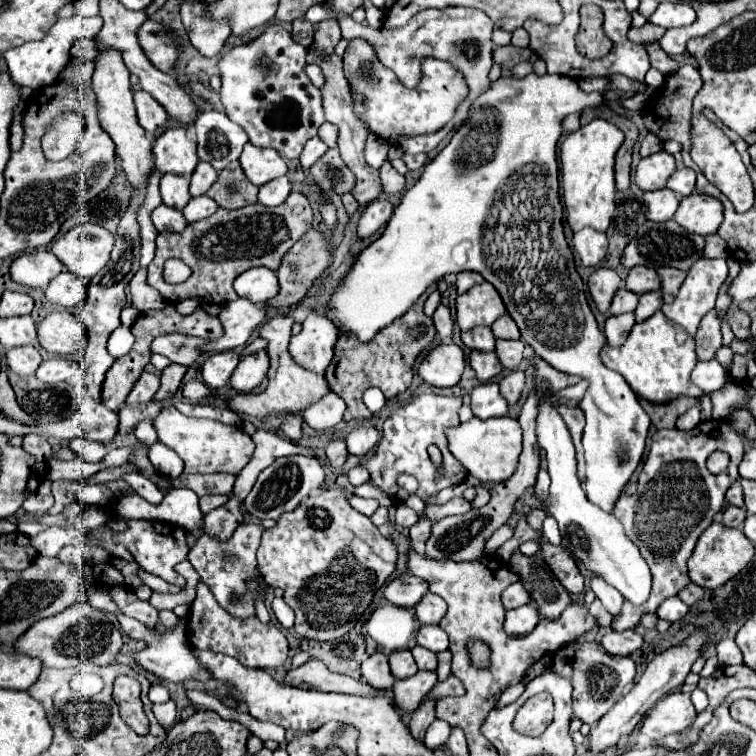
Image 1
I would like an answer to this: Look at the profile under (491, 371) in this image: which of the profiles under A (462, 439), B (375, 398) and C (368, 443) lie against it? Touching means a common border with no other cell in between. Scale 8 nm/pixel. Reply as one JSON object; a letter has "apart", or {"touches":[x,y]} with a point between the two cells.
{"A":"apart","B":"apart","C":"apart"}

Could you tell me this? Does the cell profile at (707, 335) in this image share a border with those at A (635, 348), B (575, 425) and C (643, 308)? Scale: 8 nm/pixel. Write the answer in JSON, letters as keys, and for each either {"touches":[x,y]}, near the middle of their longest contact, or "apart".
{"A":{"touches":[694,348]},"B":"apart","C":"apart"}

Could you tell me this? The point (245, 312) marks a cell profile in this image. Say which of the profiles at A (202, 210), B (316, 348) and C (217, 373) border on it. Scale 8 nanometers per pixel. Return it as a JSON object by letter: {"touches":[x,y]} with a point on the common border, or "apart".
{"A":"apart","B":"apart","C":{"touches":[221,351]}}

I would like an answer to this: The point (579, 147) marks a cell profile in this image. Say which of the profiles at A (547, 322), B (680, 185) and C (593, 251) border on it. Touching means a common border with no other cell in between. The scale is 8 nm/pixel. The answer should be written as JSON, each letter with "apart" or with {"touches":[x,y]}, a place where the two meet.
{"A":{"touches":[560,190]},"B":"apart","C":{"touches":[591,228]}}

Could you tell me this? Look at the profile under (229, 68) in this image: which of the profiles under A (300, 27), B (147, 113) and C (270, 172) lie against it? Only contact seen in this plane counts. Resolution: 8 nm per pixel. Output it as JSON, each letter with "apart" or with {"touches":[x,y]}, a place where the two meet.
{"A":{"touches":[297,42]},"B":"apart","C":{"touches":[271,148]}}

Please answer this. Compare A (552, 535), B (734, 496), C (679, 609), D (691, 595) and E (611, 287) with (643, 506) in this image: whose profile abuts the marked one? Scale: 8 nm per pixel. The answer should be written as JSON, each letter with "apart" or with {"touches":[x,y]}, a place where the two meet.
{"A":"apart","B":{"touches":[728,488]},"C":{"touches":[664,600]},"D":{"touches":[682,588]},"E":"apart"}

